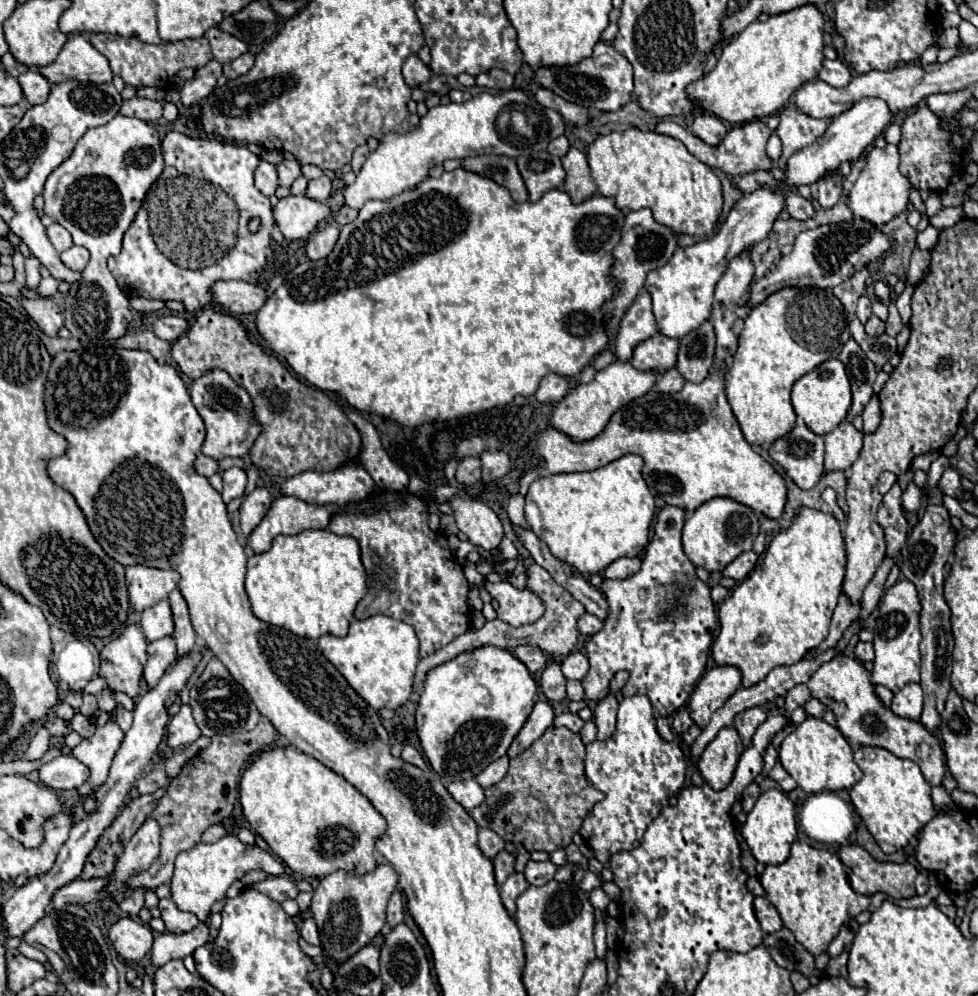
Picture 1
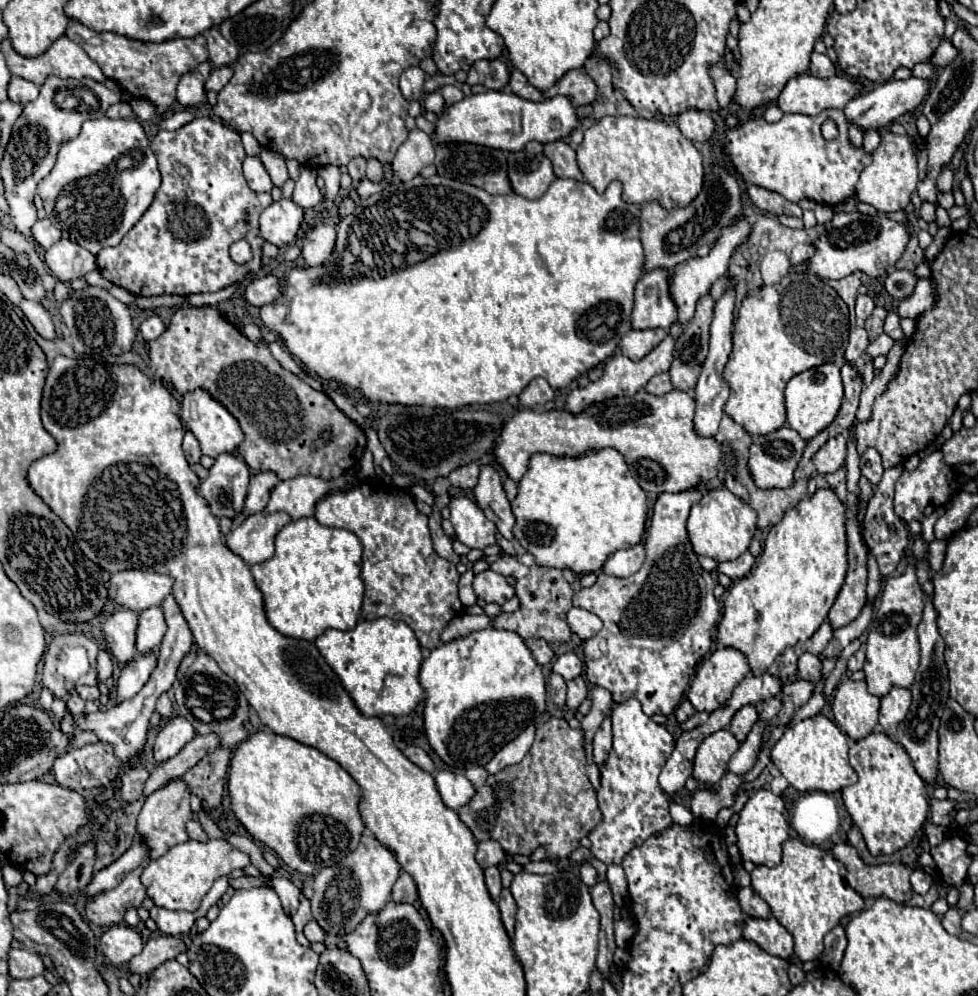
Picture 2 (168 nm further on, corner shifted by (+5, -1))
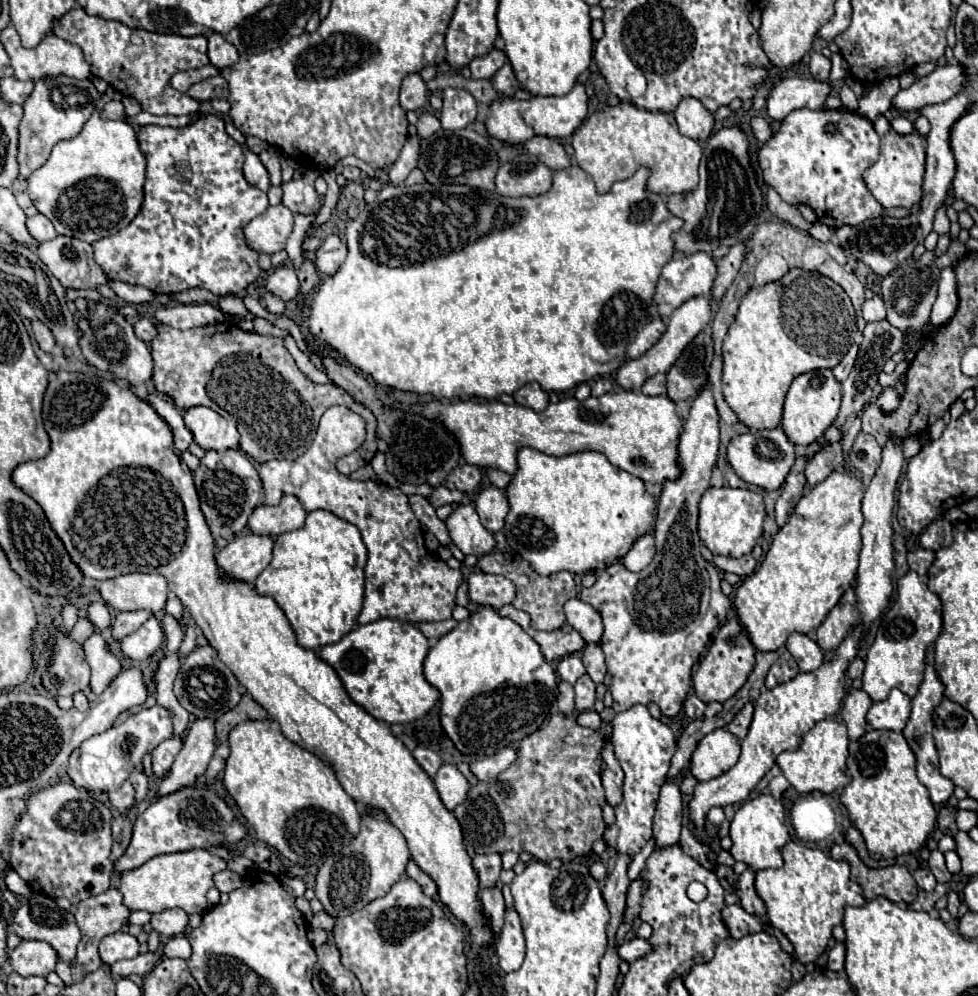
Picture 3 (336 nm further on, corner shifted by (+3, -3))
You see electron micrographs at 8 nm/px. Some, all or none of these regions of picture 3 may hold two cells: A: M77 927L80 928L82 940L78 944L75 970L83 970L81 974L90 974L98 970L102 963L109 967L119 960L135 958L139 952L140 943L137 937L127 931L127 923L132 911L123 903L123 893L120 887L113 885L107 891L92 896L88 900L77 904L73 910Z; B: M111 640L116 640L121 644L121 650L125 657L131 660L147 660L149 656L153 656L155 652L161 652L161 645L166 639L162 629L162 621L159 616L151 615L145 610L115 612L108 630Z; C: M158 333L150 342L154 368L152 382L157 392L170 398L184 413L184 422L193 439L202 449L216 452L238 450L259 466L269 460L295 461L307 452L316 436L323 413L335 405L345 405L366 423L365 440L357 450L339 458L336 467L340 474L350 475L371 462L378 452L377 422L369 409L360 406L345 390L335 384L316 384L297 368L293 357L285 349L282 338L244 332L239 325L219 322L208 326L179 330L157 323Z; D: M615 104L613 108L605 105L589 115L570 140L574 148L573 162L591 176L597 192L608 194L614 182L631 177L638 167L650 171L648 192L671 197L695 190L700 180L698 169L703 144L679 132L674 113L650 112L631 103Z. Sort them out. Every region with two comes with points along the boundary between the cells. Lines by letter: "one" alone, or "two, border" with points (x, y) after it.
A: two, border (125, 928), (109, 933), (98, 944), (98, 954), (102, 962)
B: two, border (151, 616), (135, 631), (120, 643)
C: two, border (182, 411), (193, 405), (211, 407), (236, 427), (239, 435), (239, 448)
D: one

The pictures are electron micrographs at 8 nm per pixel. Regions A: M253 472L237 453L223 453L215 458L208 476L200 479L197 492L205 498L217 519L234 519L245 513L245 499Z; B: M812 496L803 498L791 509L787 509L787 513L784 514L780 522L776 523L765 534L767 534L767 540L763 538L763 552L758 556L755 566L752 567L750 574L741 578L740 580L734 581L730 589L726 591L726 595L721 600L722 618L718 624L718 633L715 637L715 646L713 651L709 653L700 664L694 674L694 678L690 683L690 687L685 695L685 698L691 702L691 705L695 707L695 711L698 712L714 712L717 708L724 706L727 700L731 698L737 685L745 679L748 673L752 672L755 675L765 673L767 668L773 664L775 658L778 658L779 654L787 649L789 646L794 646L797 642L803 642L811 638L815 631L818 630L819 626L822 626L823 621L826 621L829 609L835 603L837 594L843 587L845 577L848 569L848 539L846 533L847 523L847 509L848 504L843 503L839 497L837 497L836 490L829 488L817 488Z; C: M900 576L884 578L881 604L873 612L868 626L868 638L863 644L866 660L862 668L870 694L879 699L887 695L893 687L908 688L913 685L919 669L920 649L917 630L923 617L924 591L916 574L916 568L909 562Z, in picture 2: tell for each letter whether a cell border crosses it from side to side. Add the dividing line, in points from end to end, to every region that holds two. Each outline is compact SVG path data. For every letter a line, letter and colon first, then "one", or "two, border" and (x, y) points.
A: one
B: two, border (716, 644), (738, 649), (746, 658), (751, 671)
C: one

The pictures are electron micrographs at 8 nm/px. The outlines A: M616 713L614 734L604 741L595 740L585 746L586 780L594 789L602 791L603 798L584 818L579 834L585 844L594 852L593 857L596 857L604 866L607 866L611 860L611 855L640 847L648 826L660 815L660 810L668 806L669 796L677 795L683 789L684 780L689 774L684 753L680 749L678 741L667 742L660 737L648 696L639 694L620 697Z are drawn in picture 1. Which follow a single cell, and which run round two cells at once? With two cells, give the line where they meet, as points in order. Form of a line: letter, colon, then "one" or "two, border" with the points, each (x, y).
A: one

